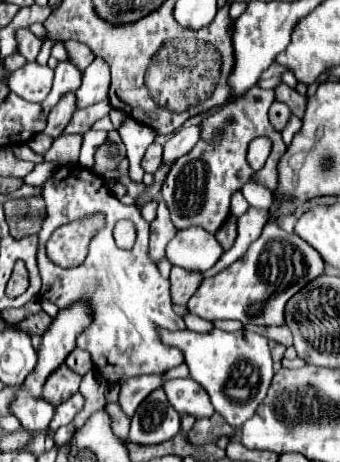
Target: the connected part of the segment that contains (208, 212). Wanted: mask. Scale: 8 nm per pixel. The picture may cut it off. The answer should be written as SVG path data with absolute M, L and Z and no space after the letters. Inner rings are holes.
M253 86L241 100L237 100L233 104L225 104L223 108L217 108L203 118L201 140L195 144L195 148L191 152L187 152L183 158L179 158L171 166L171 172L167 174L163 188L161 188L161 196L171 212L171 220L179 230L189 228L189 226L201 226L207 232L215 234L217 228L223 224L223 220L229 216L229 200L235 190L239 190L249 180L257 180L259 184L267 186L269 190L271 190L271 186L273 188L277 186L277 182L275 182L277 170L275 168L277 168L279 158L287 150L287 146L285 146L281 134L271 126L271 122L267 118L267 112L269 112L269 106L273 104L273 100L275 100L273 90L261 90L261 88ZM229 118L233 118L231 124L227 124ZM217 128L225 128L223 140L217 146L205 144L203 140L211 138L211 132L215 132ZM257 134L267 134L269 138L273 138L273 150L261 170L253 170L245 160L247 146Z

